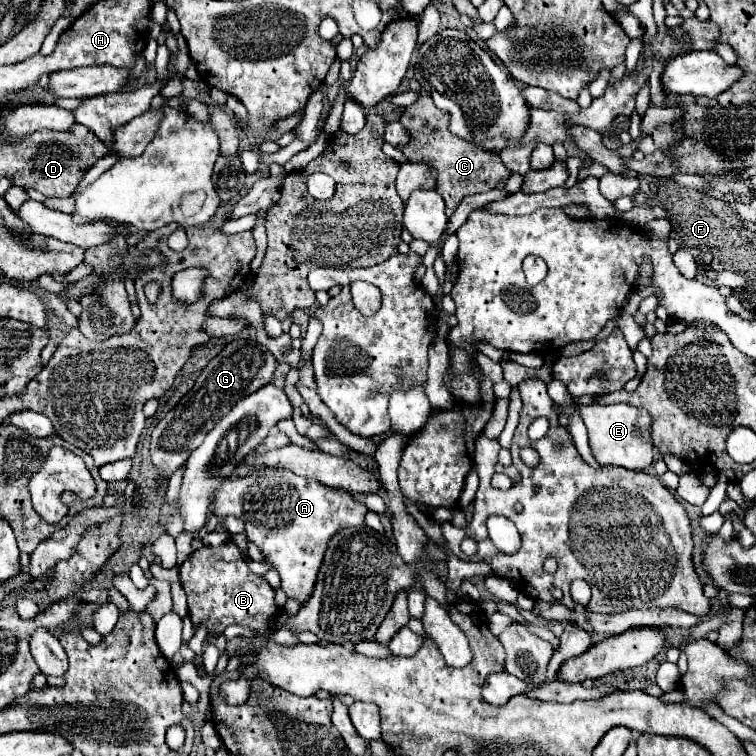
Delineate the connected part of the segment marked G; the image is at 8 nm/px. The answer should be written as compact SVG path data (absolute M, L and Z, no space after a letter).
M235 339L227 343L215 359L207 363L207 367L201 371L191 391L181 399L185 403L179 403L175 409L171 409L151 433L149 451L151 451L153 467L157 469L159 475L155 493L159 495L167 493L169 475L173 475L187 461L191 451L199 447L199 443L203 443L211 427L215 427L215 423L223 419L223 415L227 415L227 411L231 411L231 407L239 399L271 383L275 367L277 361L273 353L265 349L261 343L257 343L255 339Z

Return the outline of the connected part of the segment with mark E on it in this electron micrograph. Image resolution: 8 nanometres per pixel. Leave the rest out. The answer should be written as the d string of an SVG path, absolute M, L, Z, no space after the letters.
M625 403L617 405L585 405L579 407L589 433L589 445L593 457L601 465L617 465L633 471L643 471L653 463L653 443L651 443L651 417L643 409L635 409Z

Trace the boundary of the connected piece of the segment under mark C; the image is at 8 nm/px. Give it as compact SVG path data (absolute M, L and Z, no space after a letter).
M423 95L419 101L409 105L399 117L399 121L411 133L411 141L403 149L405 157L409 161L425 161L437 169L435 189L443 195L447 217L453 215L463 197L471 193L485 193L493 189L499 181L507 181L507 177L511 175L511 169L503 165L497 153L475 147L475 143L459 139L457 135L447 131L447 115L433 105L433 99L429 95Z

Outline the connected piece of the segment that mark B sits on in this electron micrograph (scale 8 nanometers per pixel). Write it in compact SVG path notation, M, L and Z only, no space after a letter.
M233 543L193 551L179 567L179 579L187 595L193 627L199 629L205 625L209 635L223 635L229 625L241 625L255 633L263 633L277 619L279 607L275 605L275 591L261 575L249 571L245 559L239 555L239 547Z

